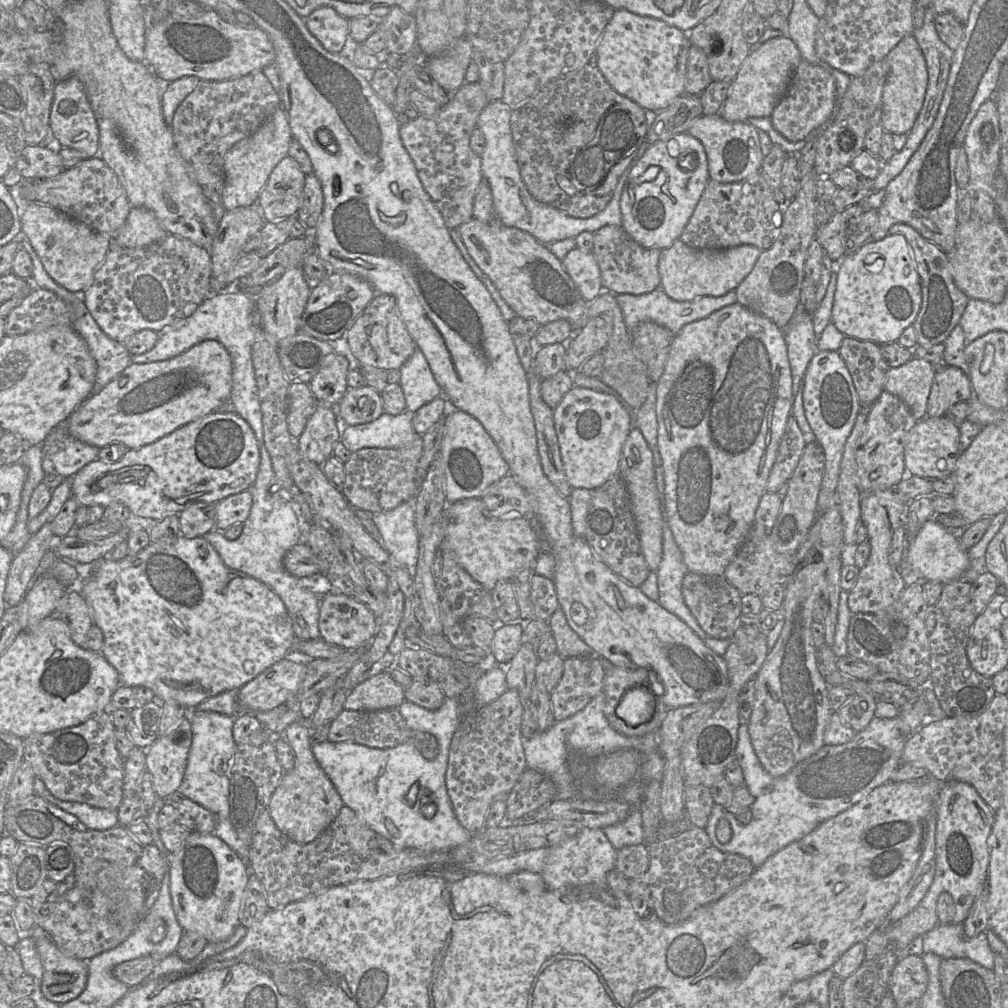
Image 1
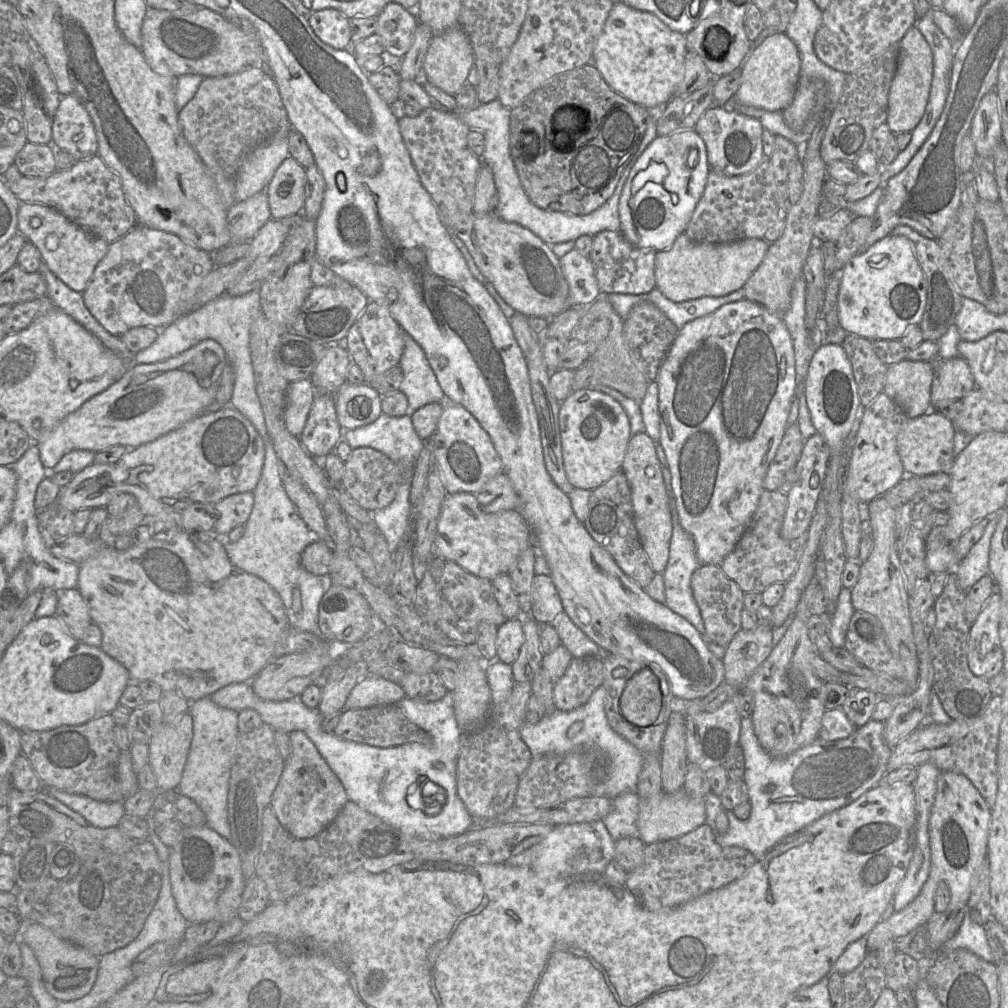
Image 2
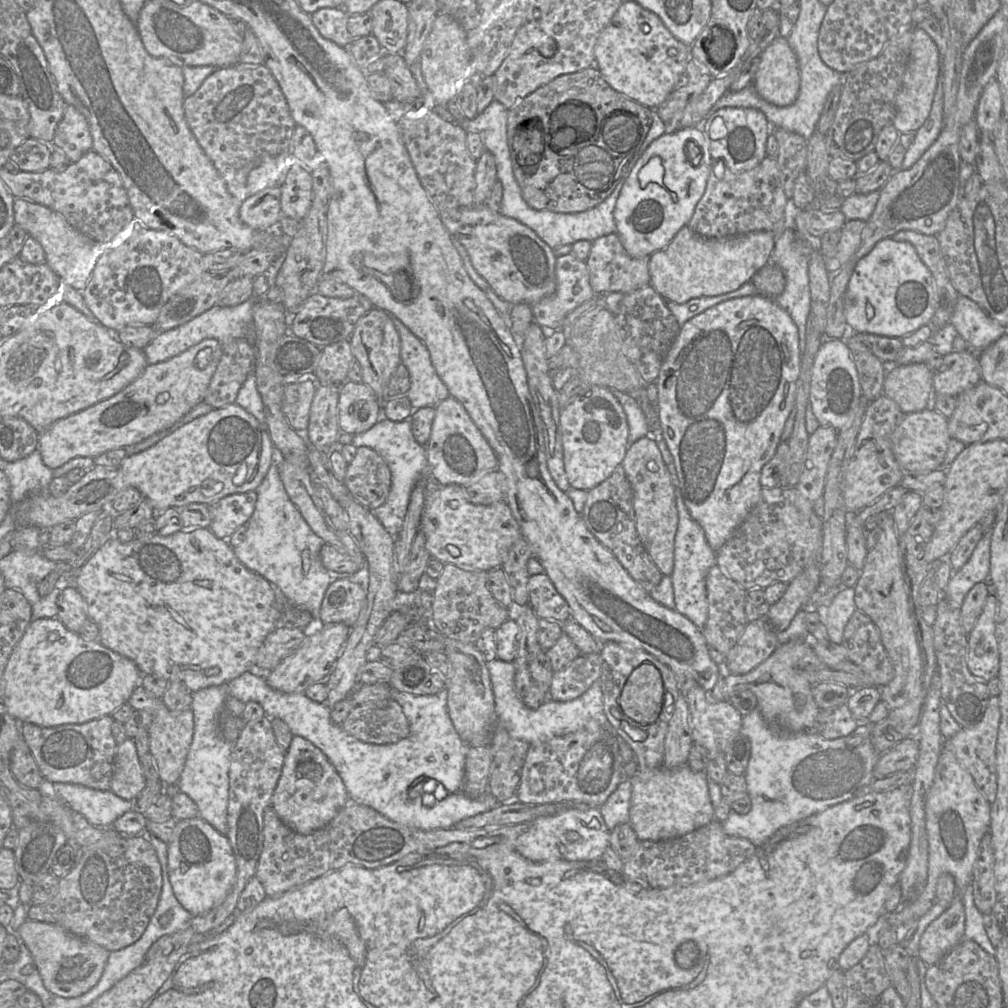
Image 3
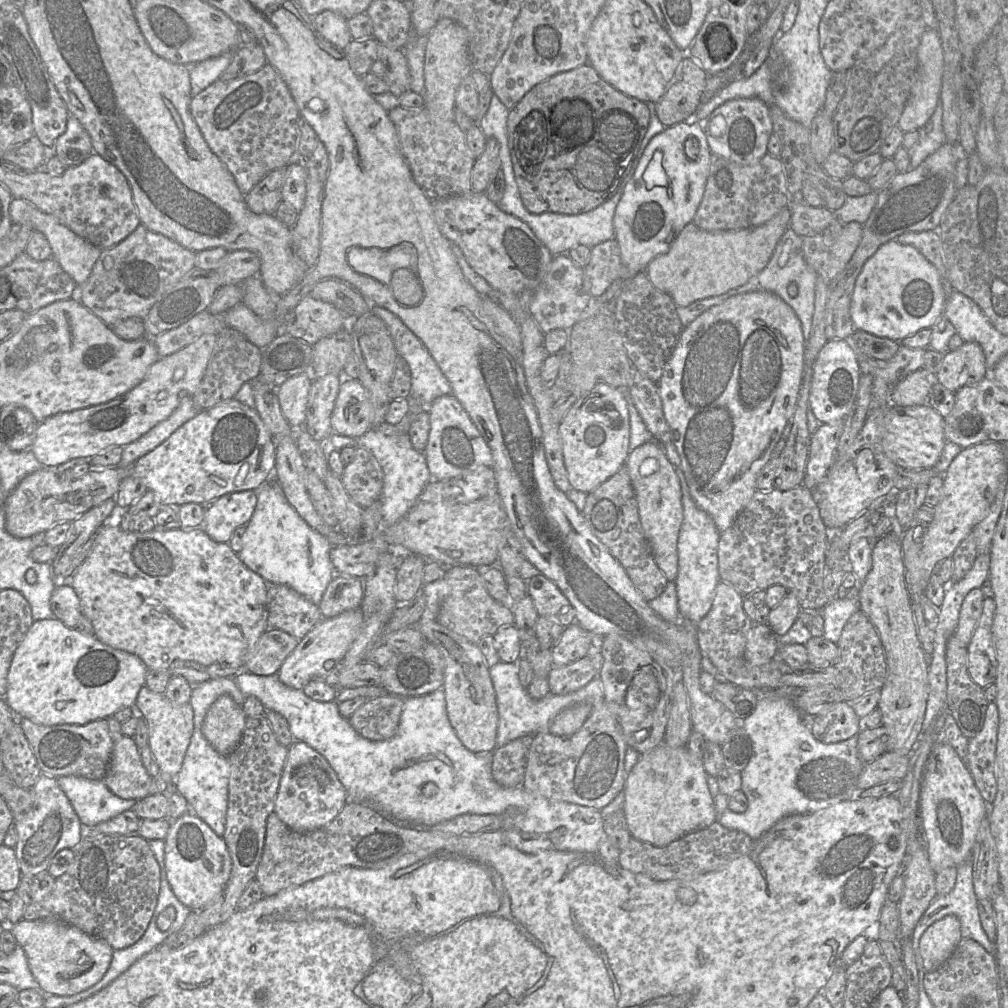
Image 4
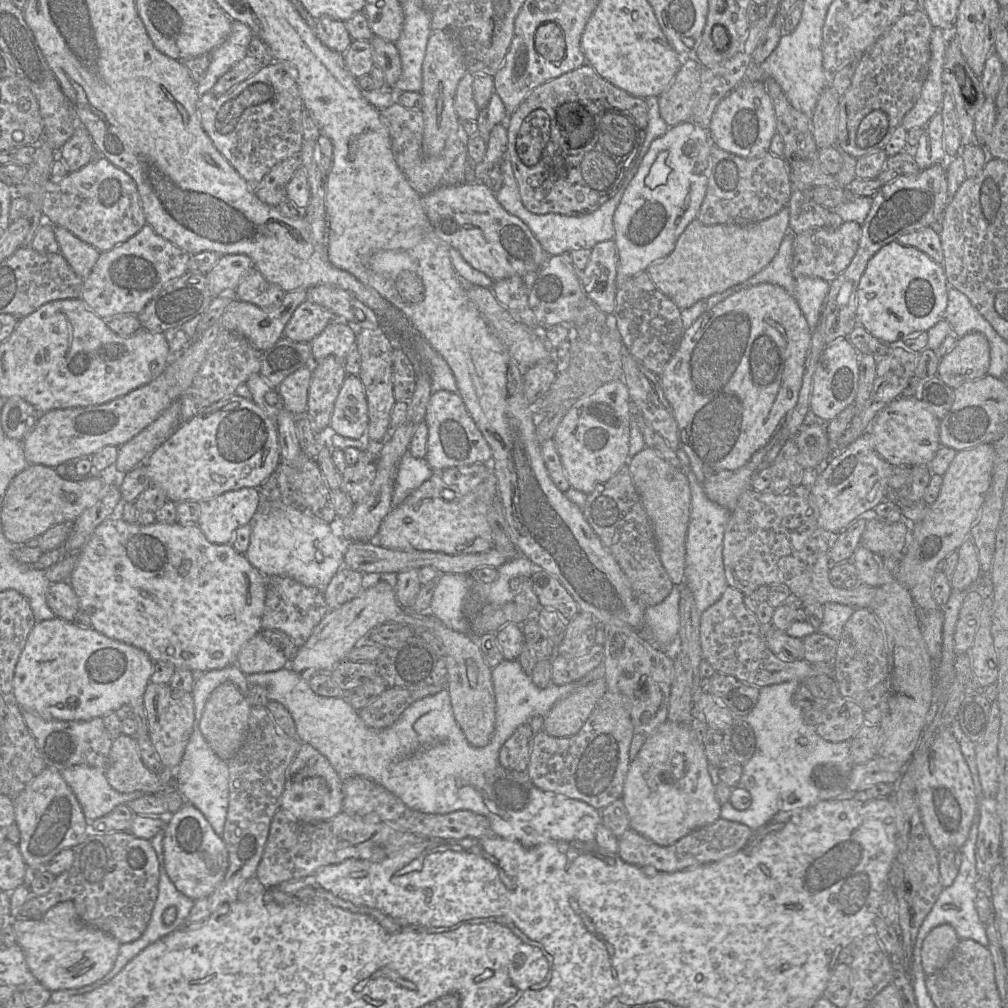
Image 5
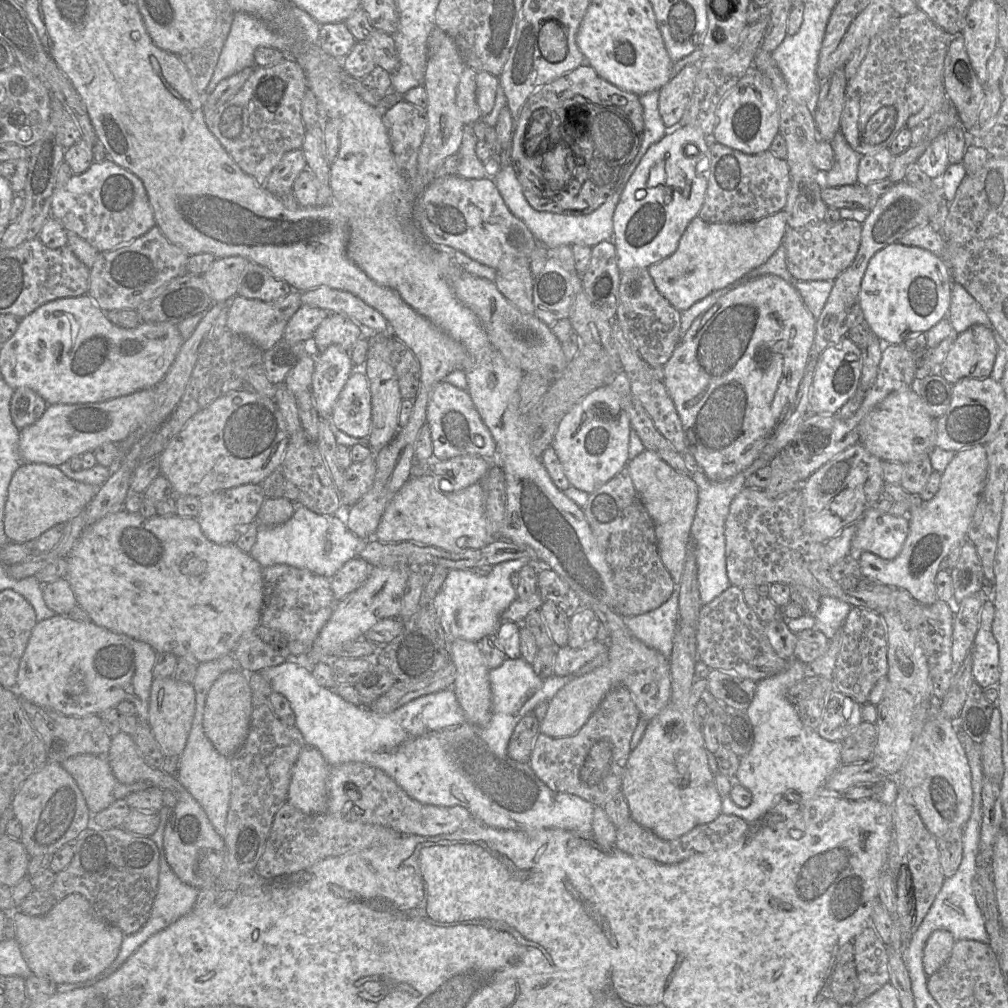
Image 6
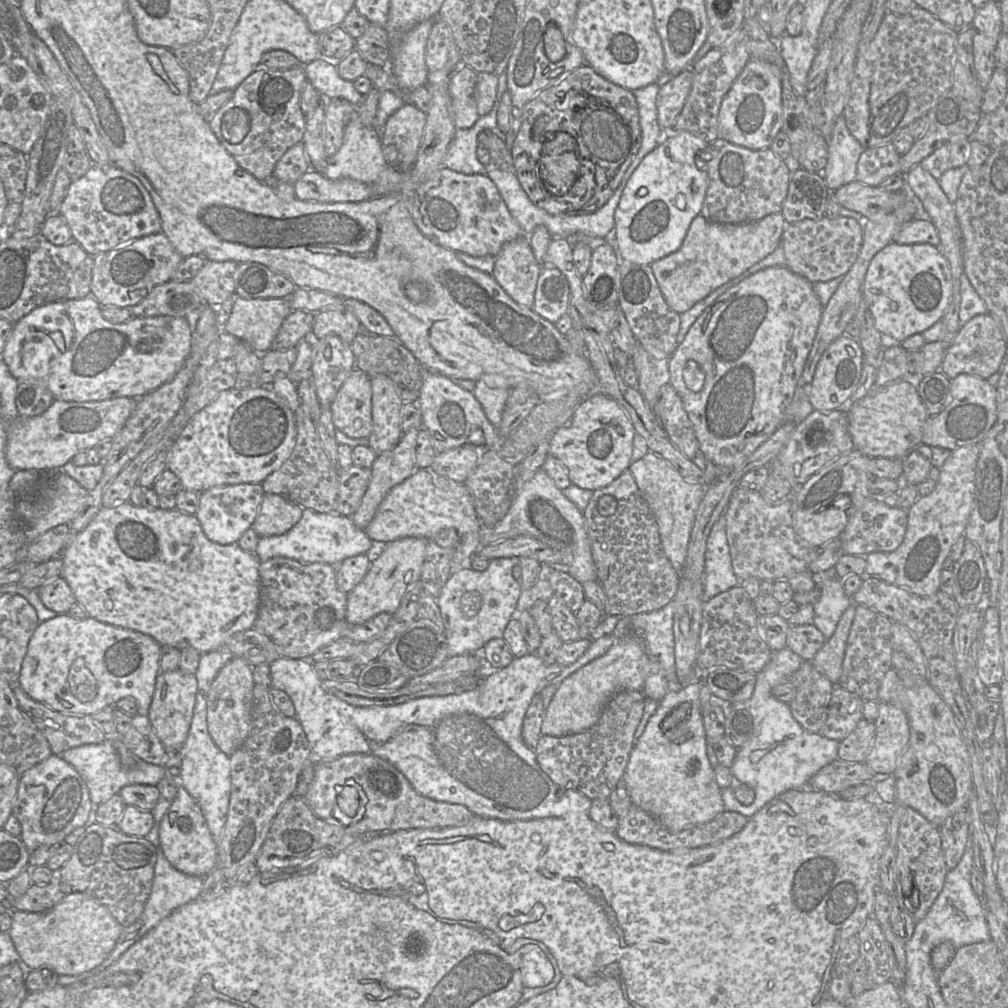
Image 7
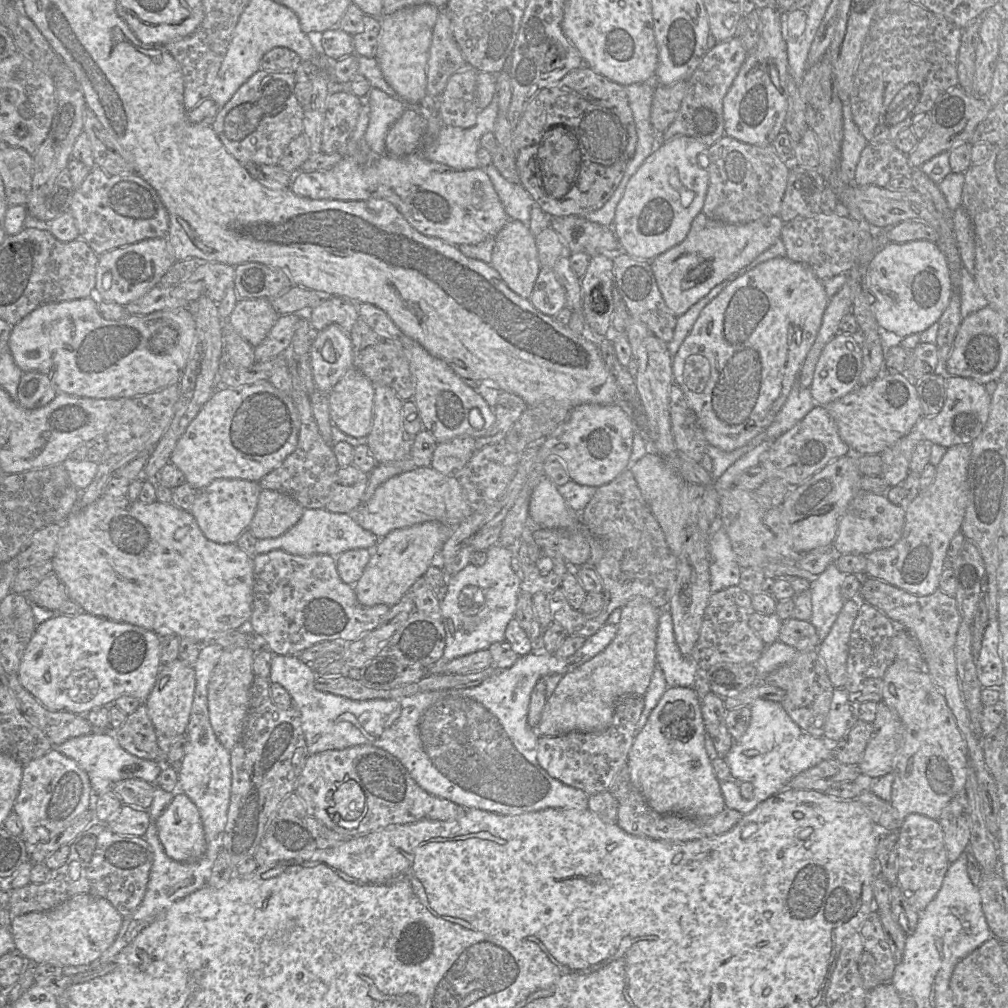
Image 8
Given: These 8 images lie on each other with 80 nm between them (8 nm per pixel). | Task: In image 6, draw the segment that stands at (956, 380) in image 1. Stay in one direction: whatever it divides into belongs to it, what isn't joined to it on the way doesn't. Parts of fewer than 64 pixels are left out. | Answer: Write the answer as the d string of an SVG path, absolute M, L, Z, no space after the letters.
M980 324L972 325L962 333L954 334L952 346L940 365L940 375L950 384L962 378L990 377L997 350L993 330Z

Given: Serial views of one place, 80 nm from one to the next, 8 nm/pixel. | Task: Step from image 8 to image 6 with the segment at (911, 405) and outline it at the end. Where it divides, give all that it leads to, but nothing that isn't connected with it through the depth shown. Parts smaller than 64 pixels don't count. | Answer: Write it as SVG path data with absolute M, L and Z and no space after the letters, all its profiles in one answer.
M900 388L879 402L859 424L859 443L881 461L908 463L913 458L929 453L934 446L935 418L927 413L919 395L911 388Z

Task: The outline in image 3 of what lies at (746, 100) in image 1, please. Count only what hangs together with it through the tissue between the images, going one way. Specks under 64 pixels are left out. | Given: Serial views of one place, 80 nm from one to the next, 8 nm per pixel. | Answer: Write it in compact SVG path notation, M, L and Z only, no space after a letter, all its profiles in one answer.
M778 35L761 52L751 86L762 99L779 107L796 100L800 89L799 64L786 37Z

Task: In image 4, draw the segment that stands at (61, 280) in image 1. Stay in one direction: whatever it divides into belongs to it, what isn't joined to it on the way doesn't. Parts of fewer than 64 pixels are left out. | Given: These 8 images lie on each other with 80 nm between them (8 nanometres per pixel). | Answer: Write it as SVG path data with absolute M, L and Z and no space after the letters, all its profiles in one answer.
M13 197L10 203L12 223L30 225L33 231L43 233L52 249L52 257L58 261L62 269L73 279L78 287L89 278L102 249L75 234L55 216L43 212L22 198Z

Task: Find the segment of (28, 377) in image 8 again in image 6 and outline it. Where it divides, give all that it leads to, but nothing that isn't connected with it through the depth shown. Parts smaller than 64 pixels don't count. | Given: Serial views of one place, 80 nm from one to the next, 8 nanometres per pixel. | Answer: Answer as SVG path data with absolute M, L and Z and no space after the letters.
M28 387L15 389L10 402L10 414L15 427L22 429L34 424L44 414L48 403Z

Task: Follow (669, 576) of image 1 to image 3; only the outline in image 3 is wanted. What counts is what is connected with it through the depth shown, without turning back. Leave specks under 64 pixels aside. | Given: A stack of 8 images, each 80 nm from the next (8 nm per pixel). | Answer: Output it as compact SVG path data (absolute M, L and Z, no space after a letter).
M674 488L678 527L674 540L674 568L671 574L675 610L687 617L697 628L703 630L708 614L706 576L716 564L716 552L709 546L704 530L689 514L680 488Z

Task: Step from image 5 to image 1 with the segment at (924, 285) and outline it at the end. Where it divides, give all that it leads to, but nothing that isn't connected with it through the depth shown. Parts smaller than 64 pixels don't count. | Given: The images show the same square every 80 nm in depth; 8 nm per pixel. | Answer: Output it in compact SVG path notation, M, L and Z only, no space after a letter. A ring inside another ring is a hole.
M889 234L881 240L870 240L854 253L845 255L838 264L832 323L845 337L876 344L896 342L902 332L915 321L921 303L922 291L916 263L906 238L901 234ZM870 253L881 254L884 258L885 263L879 273L873 273L865 267L865 257Z

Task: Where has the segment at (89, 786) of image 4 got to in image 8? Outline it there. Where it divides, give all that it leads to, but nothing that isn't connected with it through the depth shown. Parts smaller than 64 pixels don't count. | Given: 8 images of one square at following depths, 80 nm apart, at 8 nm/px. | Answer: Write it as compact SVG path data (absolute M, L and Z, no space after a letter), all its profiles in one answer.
M91 733L74 737L53 748L76 761L79 767L87 773L94 799L113 789L115 783L124 779L139 778L155 784L163 765L166 765L166 763L138 758L128 753L118 743L115 733Z

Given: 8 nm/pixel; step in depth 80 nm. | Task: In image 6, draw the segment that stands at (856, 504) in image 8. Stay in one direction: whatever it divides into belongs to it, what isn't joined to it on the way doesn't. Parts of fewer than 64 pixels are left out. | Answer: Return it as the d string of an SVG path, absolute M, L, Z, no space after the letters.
M873 506L856 522L852 553L871 552L882 559L893 560L901 552L908 532L908 517L884 513Z

